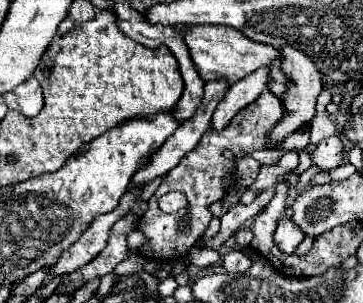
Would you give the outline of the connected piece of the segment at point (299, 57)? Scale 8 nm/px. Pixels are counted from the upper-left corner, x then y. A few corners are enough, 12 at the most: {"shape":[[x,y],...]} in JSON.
{"shape":[[293,46],[281,48],[283,68],[295,80],[279,96],[287,114],[271,130],[283,140],[315,116],[323,74]]}

